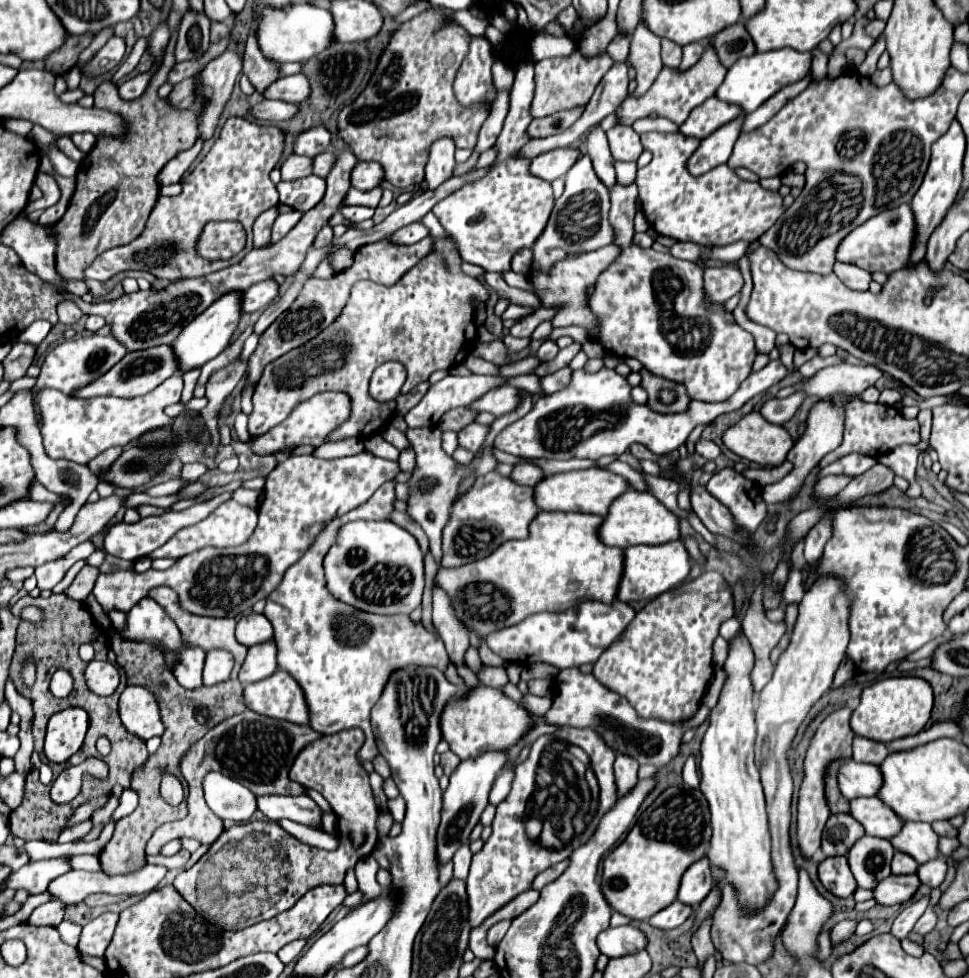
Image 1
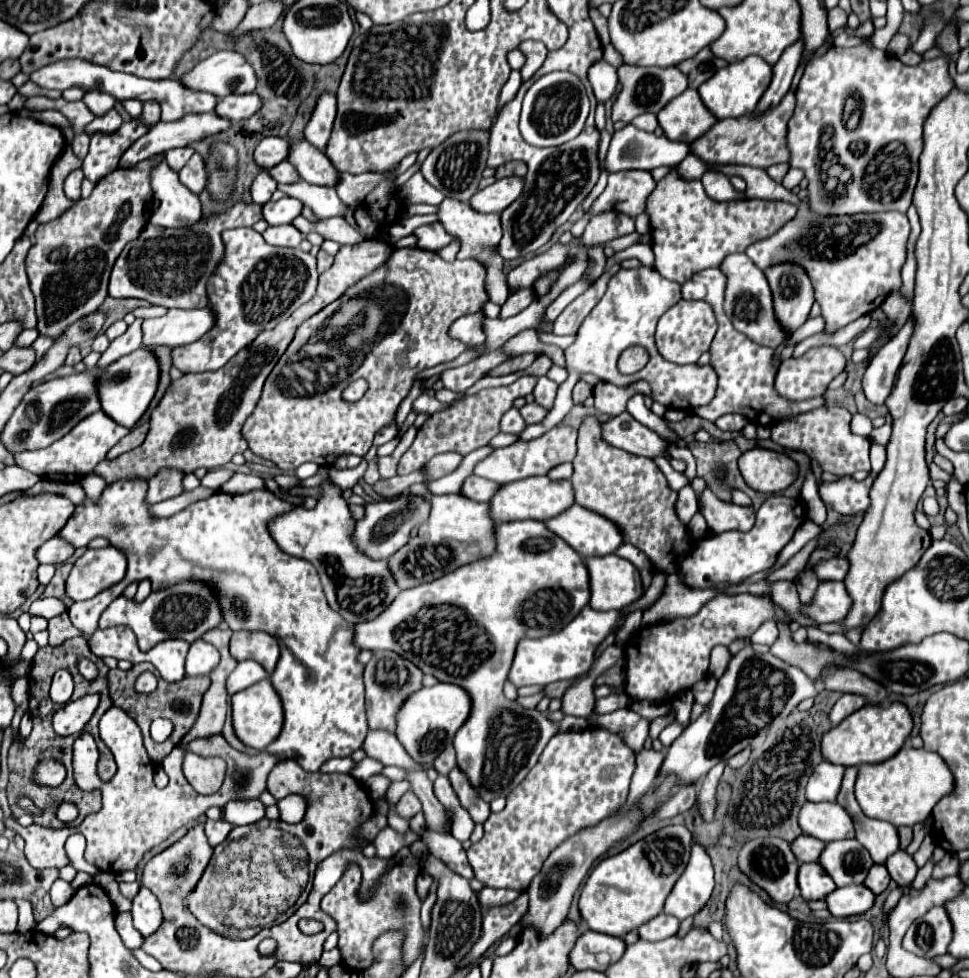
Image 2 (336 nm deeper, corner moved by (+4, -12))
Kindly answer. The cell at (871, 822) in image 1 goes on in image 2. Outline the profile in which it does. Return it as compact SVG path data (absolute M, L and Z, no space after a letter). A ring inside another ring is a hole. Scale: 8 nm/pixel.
M807 802L799 812L799 826L823 842L855 838L853 818L837 802Z

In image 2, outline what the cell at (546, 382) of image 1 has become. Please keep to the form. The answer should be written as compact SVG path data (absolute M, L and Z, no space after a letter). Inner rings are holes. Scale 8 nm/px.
M585 416L579 426L579 450L573 460L575 472L571 476L575 502L617 522L623 530L623 540L639 546L639 550L649 554L657 570L665 574L679 572L679 562L683 560L683 554L687 554L691 544L685 536L687 528L675 514L677 492L669 490L663 472L651 458L629 454L611 446L609 442L603 442L601 438L601 422L597 420L597 416Z

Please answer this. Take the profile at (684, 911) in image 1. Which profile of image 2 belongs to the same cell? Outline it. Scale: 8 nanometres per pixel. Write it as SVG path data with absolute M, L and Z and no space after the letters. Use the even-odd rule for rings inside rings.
M659 914L639 928L639 936L643 940L665 940L665 938L675 936L677 930L679 930L677 918L667 916L667 914Z

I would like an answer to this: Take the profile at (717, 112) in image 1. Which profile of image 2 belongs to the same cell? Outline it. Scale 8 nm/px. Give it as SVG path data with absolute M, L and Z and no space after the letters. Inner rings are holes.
M687 88L681 96L673 98L659 114L659 124L669 140L677 142L695 142L701 138L717 118L701 102L697 90Z

